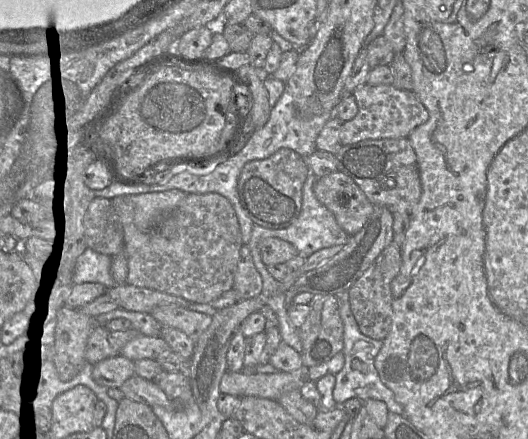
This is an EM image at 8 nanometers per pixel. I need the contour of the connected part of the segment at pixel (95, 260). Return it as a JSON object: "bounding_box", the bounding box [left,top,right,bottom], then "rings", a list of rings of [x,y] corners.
{"bounding_box":[71,248,118,289],"rings":[[[88,248],[71,269],[72,284],[100,283],[107,289],[118,285],[110,271],[111,258]]]}

